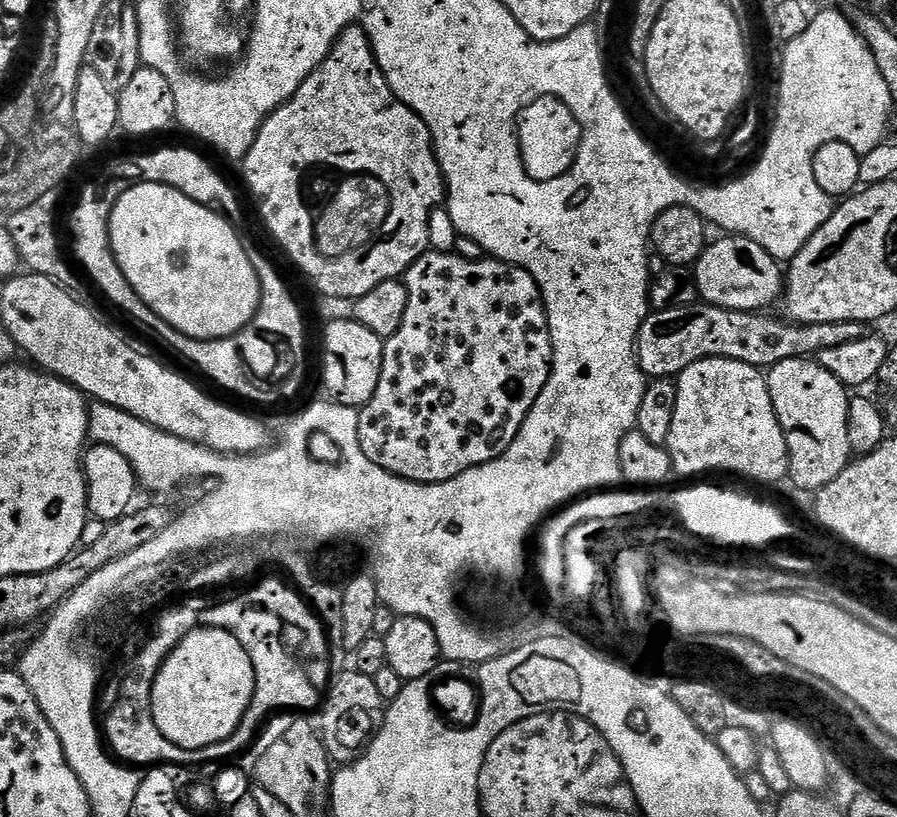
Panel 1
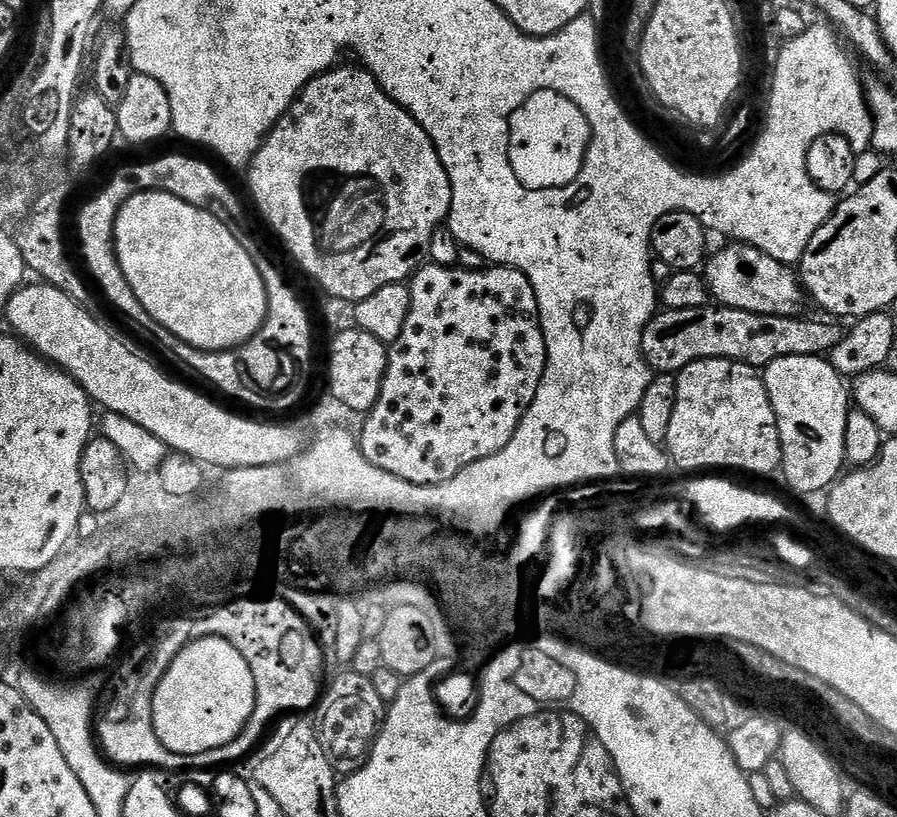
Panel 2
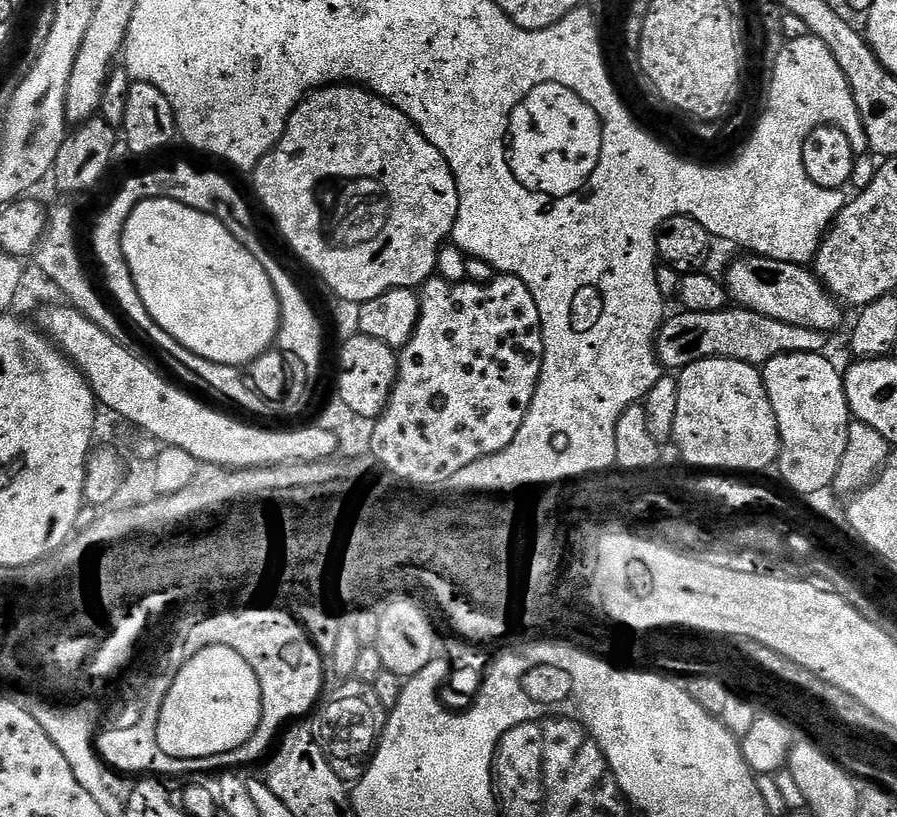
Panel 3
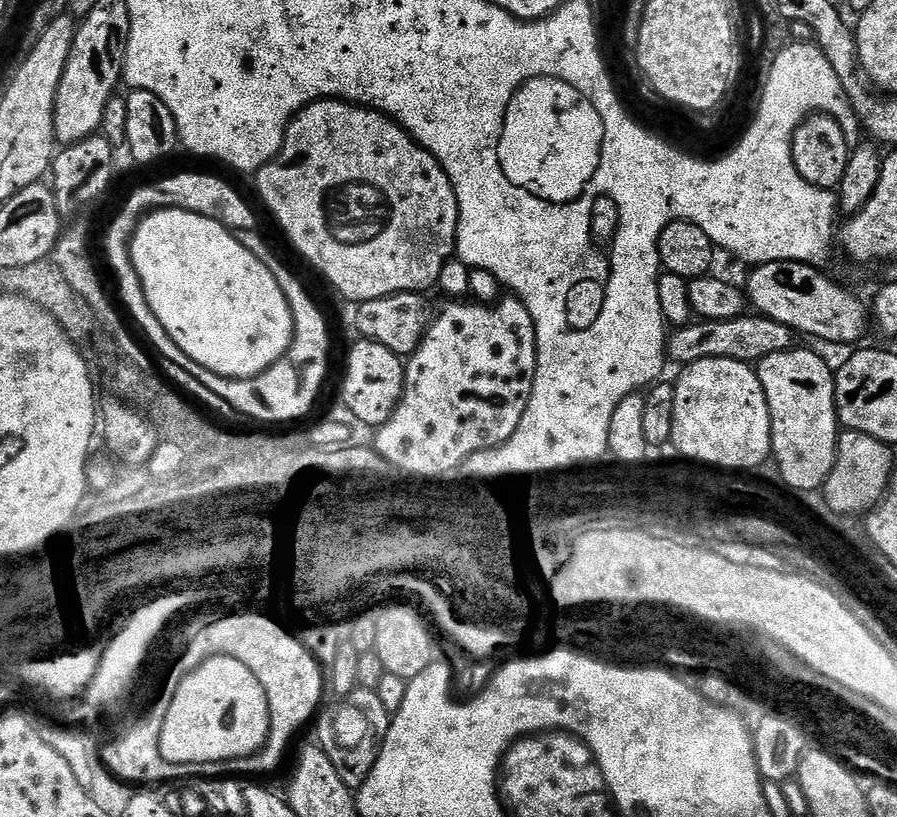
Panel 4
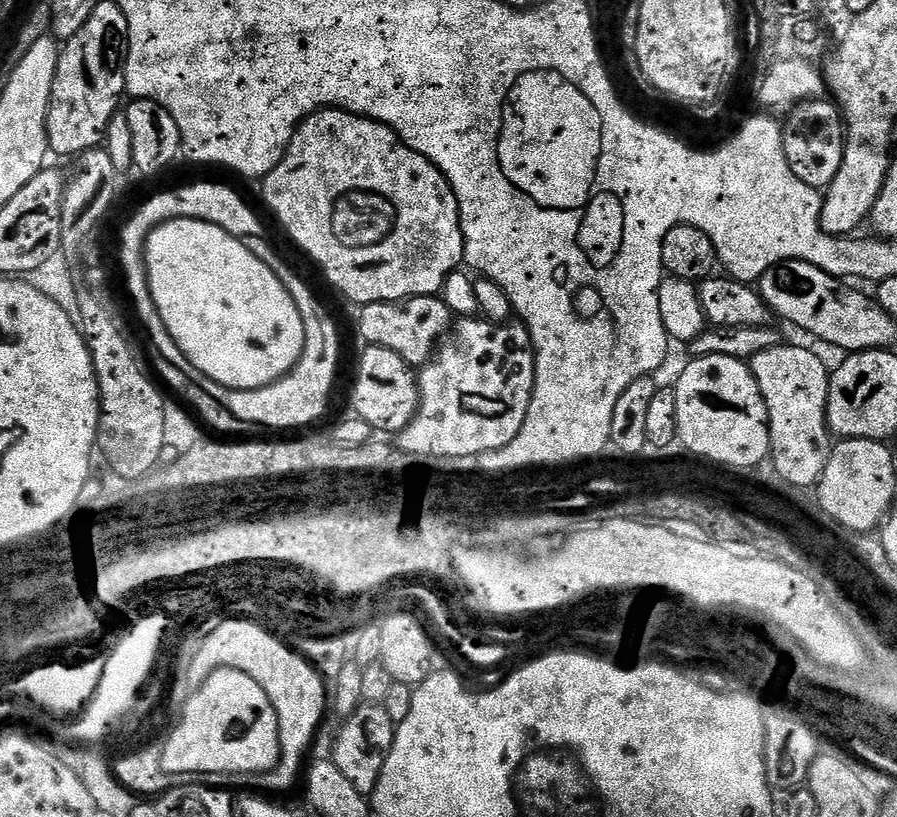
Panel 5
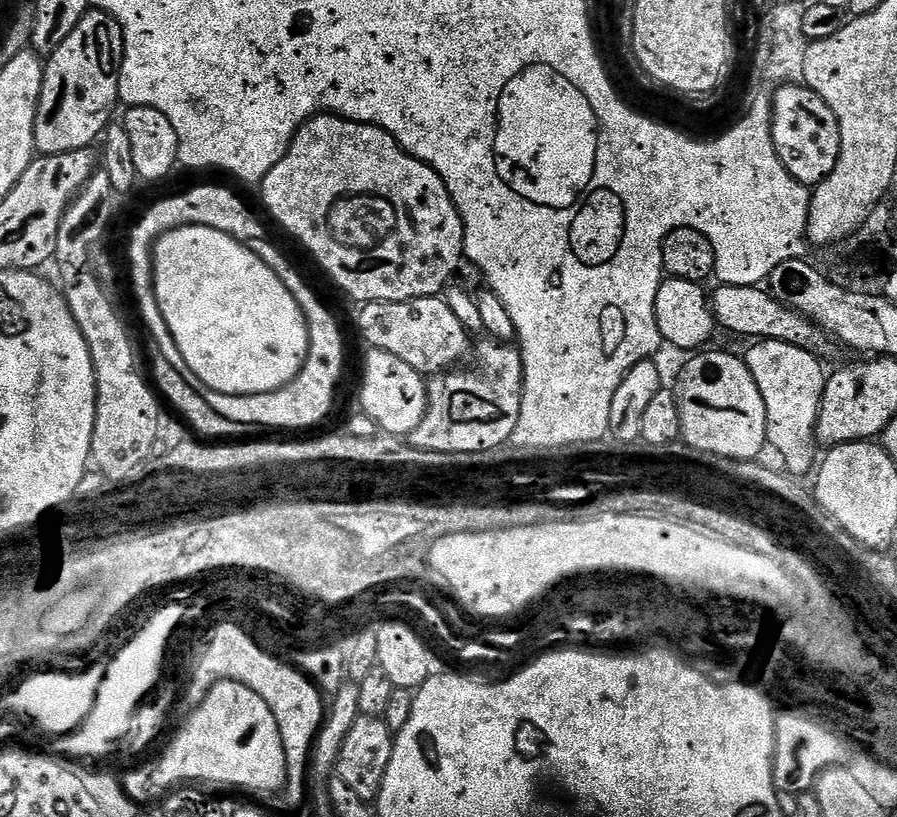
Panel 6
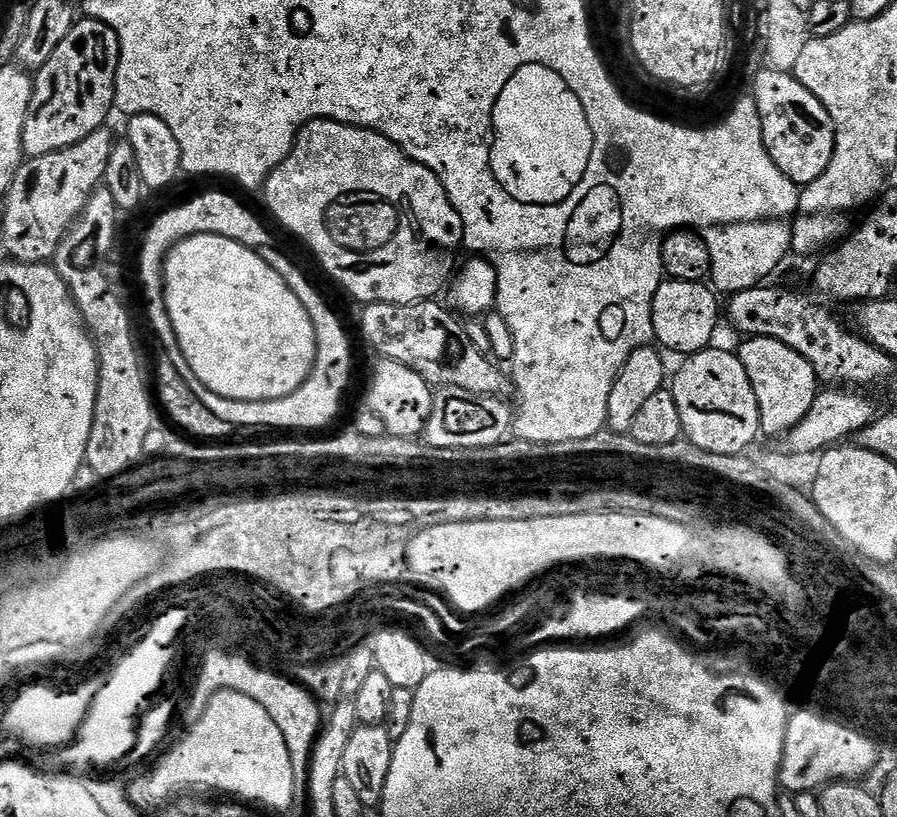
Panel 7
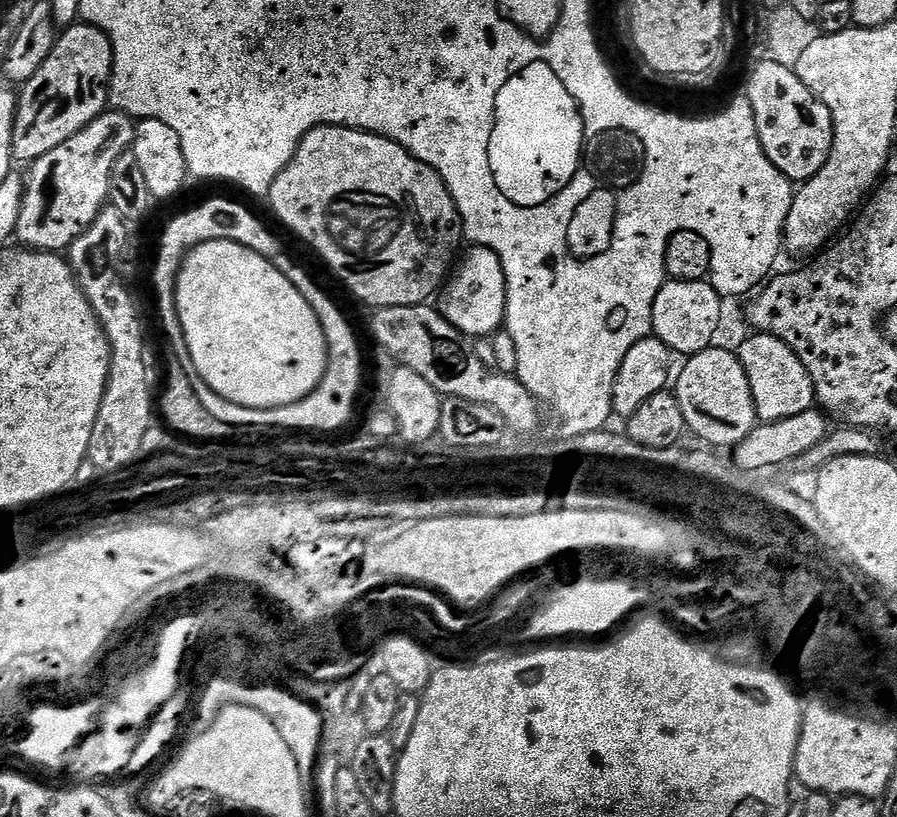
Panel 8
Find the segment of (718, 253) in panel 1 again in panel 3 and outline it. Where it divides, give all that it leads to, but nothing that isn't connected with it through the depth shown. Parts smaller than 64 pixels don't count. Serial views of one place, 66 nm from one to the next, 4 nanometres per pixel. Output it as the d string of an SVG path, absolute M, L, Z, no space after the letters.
M744 254L741 257L741 260L733 262L732 269L728 272L728 280L726 279L726 291L739 307L749 308L758 314L766 314L770 318L778 318L782 322L790 322L794 326L810 326L814 330L822 330L829 334L835 333L835 328L843 322L845 309L841 301L837 300L809 269L808 273L803 263L771 260L755 254Z

